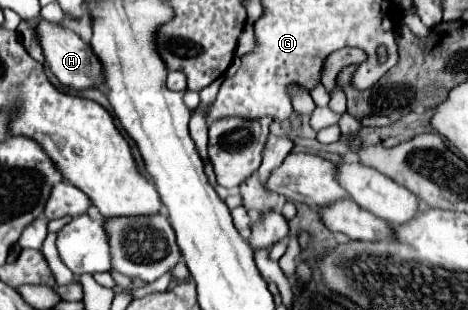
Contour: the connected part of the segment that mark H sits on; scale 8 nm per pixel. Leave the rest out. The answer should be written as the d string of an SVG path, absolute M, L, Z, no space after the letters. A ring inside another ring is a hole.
M43 17L33 21L33 29L37 31L37 41L41 43L41 49L43 49L43 55L45 55L45 61L47 61L51 73L63 85L69 85L75 89L87 89L87 87L93 87L99 77L103 77L103 69L101 69L99 59L93 55L91 47L85 45L75 31L63 27L61 23L53 25L53 23L45 21Z

